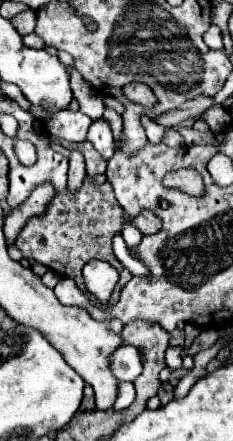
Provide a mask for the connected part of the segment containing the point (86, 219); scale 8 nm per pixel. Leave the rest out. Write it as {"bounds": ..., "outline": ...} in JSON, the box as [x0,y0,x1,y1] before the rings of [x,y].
{"bounds":[16,177,162,305],"outline":[[[86,177],[80,189],[60,191],[56,195],[54,203],[50,203],[50,211],[44,215],[44,219],[36,219],[26,225],[26,229],[18,237],[16,247],[22,251],[24,257],[36,259],[38,263],[42,263],[48,269],[52,269],[54,273],[58,273],[58,277],[74,279],[82,291],[84,291],[84,279],[82,279],[84,263],[88,263],[90,259],[108,261],[112,267],[116,267],[116,271],[120,275],[120,279],[112,291],[112,297],[108,301],[110,305],[114,305],[120,297],[122,287],[132,279],[132,273],[114,257],[114,251],[112,251],[112,237],[122,233],[122,225],[126,221],[130,221],[136,229],[140,229],[142,235],[154,235],[162,227],[160,219],[152,211],[140,211],[138,219],[128,217],[124,213],[124,209],[120,207],[120,203],[116,201],[112,185],[108,181],[102,185],[96,185],[92,181],[92,177]]]}

